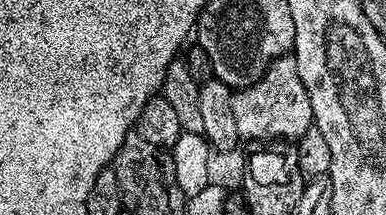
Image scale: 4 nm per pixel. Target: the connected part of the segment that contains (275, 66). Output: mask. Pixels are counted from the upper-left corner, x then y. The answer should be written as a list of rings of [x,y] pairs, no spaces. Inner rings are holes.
[[[285,55],[268,62],[264,74],[252,85],[233,92],[233,111],[238,135],[252,143],[295,143],[306,131],[313,128],[310,95],[302,87],[296,70],[296,59]]]

